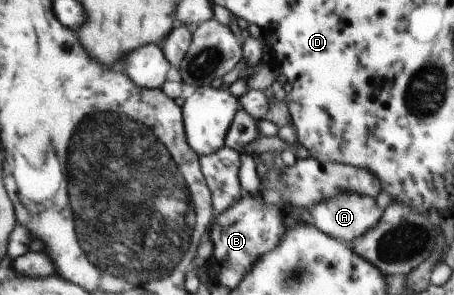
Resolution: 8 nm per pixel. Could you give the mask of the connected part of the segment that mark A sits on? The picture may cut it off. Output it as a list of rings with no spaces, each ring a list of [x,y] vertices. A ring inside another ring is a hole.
[[[349,193],[324,199],[307,211],[318,231],[345,243],[361,237],[382,213],[374,198]]]

